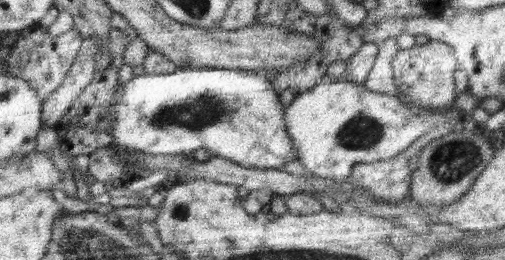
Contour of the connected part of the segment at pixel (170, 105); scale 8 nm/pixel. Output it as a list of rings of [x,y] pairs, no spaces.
[[[186,67],[177,68],[171,73],[158,73],[135,75],[120,88],[116,86],[111,103],[107,106],[107,113],[111,120],[111,135],[113,144],[121,149],[131,150],[132,152],[148,153],[151,155],[182,155],[191,153],[198,149],[210,151],[214,157],[222,157],[231,160],[240,166],[255,169],[282,169],[286,162],[292,162],[298,158],[296,149],[287,133],[286,123],[284,120],[285,108],[280,104],[279,95],[275,91],[275,86],[269,81],[268,77],[262,72],[250,71],[246,69],[227,69],[218,67]]]

